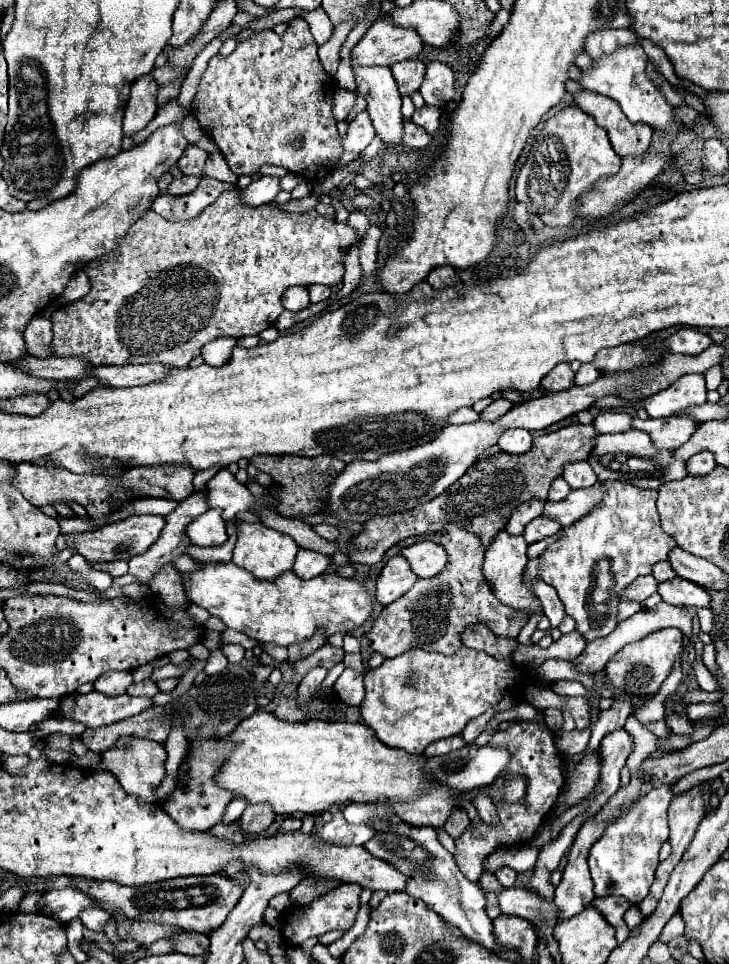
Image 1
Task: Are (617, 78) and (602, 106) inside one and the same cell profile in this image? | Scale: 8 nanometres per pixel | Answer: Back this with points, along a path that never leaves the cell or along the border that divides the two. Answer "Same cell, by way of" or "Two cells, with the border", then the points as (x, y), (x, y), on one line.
Two cells, with the border (584, 90), (594, 91), (614, 99), (619, 104), (619, 107), (621, 107), (622, 112), (629, 118), (629, 121), (633, 123), (646, 123), (656, 132)

